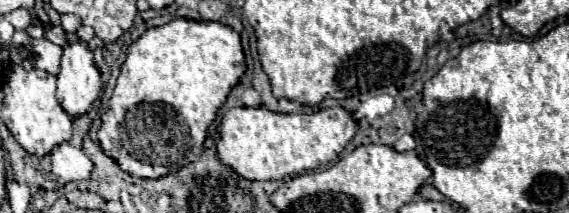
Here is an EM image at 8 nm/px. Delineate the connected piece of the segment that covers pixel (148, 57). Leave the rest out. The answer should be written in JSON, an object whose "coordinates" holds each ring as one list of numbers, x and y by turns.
{"coordinates":[[174,19,162,27,148,29,140,39,128,47,126,61,118,75,108,109,102,115,98,129,98,143,102,151,112,157,122,171,132,177,158,179,196,161,202,153,208,125,216,119,230,89,246,71,240,35,222,23]]}

